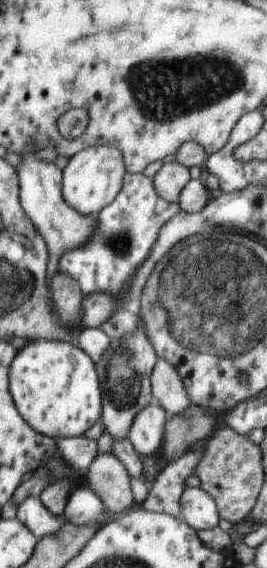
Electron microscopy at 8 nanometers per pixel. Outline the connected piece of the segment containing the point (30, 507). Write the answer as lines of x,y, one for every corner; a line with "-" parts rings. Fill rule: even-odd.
35,496
27,497
19,503
16,517
28,526
38,539
51,535
63,527
64,517
57,517
49,513
43,502

